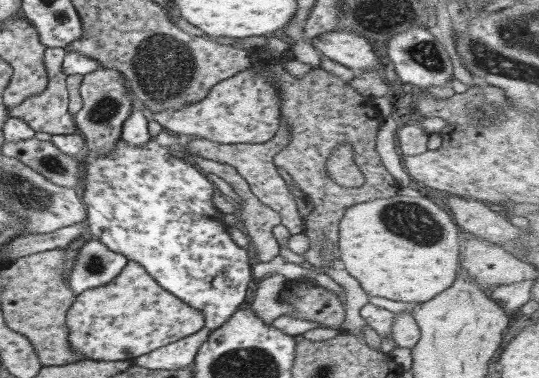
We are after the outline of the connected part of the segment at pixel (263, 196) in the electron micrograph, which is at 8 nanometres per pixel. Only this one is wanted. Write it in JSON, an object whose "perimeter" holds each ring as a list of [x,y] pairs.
{"perimeter":[[[281,120],[278,129],[269,140],[261,144],[219,144],[201,138],[191,138],[183,152],[190,158],[193,156],[203,157],[220,163],[225,163],[236,168],[236,171],[245,179],[250,191],[257,197],[257,200],[270,210],[277,212],[280,216],[280,223],[287,228],[289,234],[301,233],[304,230],[303,222],[297,214],[295,198],[288,191],[288,187],[275,171],[273,156],[290,141],[288,124]]]}

